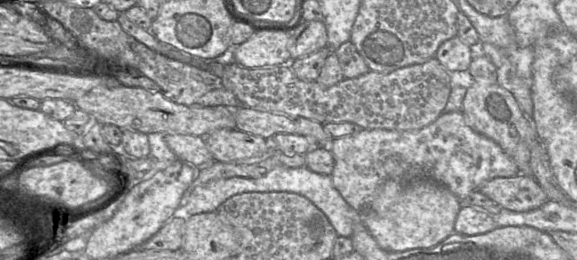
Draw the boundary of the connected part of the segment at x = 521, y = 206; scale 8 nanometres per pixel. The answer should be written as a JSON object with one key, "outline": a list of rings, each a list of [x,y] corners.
{"outline":[[[518,174],[493,178],[477,189],[503,209],[526,212],[542,206],[548,197],[539,183],[531,176]]]}

